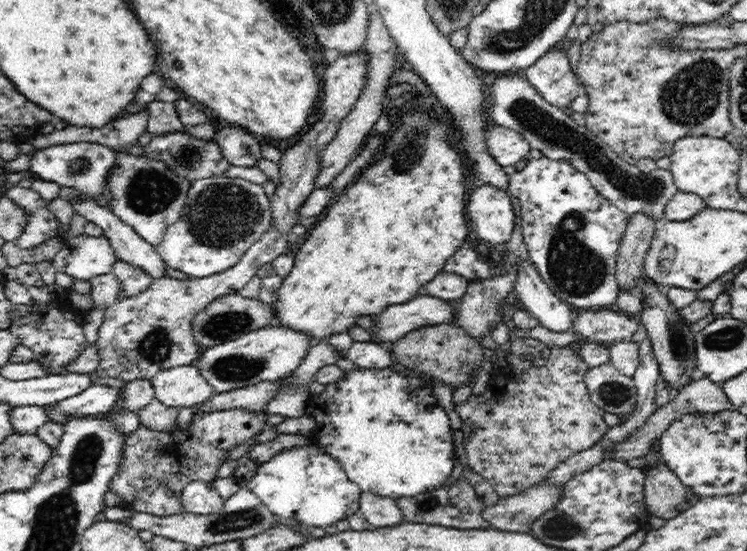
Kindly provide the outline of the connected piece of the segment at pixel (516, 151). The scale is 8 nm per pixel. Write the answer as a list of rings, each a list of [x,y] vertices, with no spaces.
[[[490,125],[487,134],[488,152],[500,166],[514,166],[516,162],[529,156],[529,142],[517,132]]]

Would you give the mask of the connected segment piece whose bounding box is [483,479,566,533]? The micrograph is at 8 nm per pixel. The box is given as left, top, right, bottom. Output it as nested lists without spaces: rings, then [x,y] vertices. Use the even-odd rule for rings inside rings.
[[[540,479],[514,495],[501,497],[495,505],[486,507],[483,518],[492,524],[493,529],[529,533],[532,523],[562,500],[562,488],[566,488],[566,483]]]

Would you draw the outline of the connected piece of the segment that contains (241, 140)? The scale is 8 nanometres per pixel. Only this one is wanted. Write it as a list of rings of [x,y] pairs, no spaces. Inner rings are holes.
[[[226,124],[217,132],[216,141],[224,158],[234,166],[254,168],[262,160],[260,141],[240,127]]]

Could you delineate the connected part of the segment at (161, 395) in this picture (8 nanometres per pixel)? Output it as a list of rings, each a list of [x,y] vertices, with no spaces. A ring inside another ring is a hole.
[[[196,364],[160,370],[150,384],[153,397],[168,408],[200,405],[214,396],[214,389],[200,376]]]

